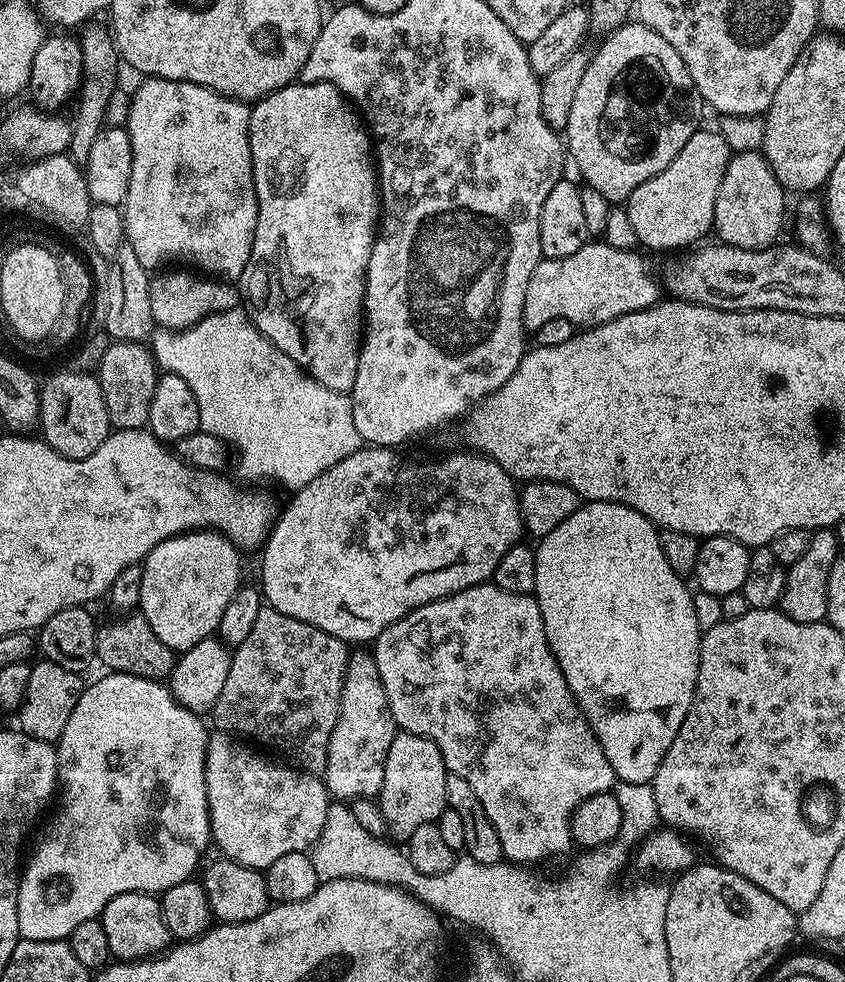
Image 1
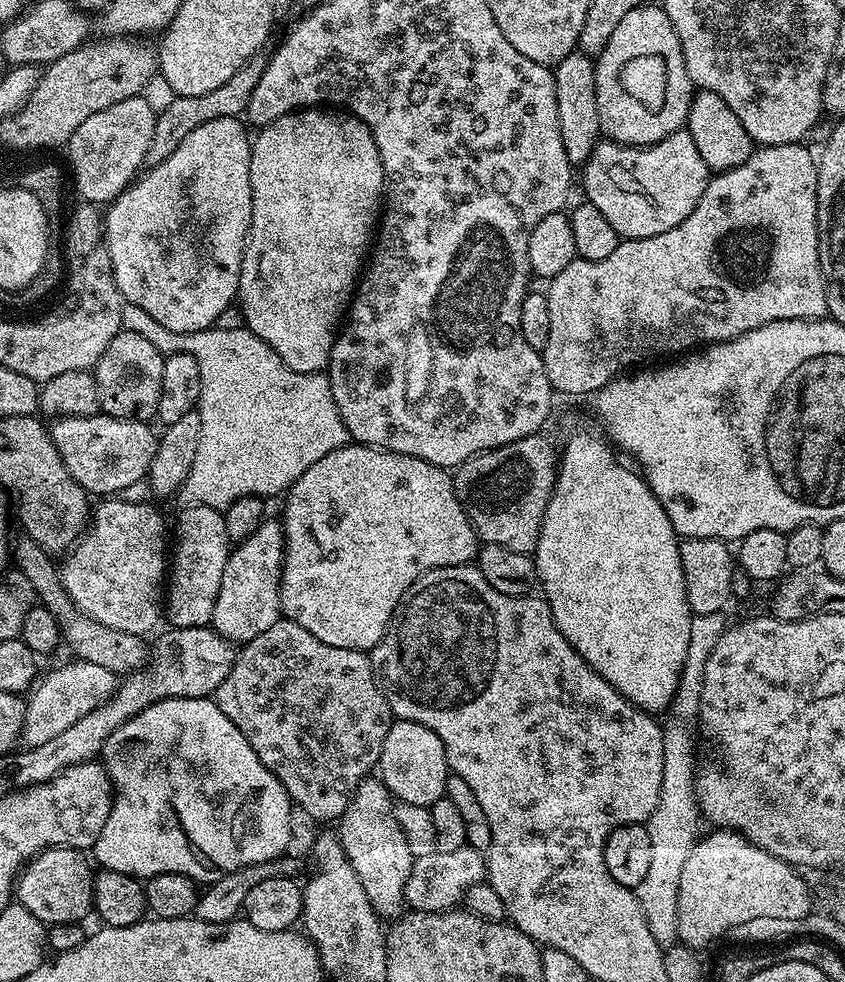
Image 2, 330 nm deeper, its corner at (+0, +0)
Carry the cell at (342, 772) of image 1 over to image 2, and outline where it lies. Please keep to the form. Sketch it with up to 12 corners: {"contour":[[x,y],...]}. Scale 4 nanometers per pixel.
{"contour":[[383,780],[338,821],[376,915],[405,911],[414,859]]}

